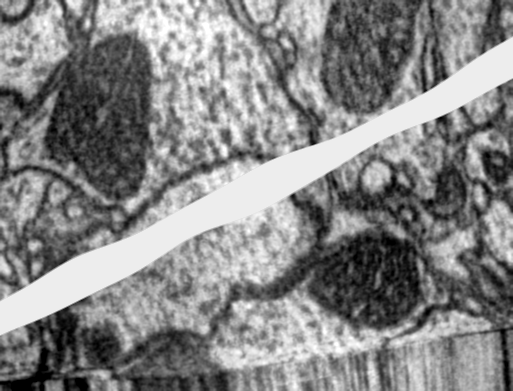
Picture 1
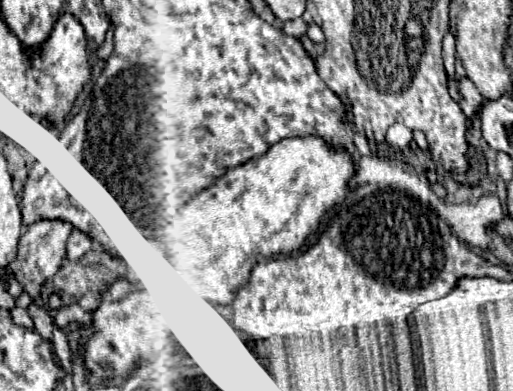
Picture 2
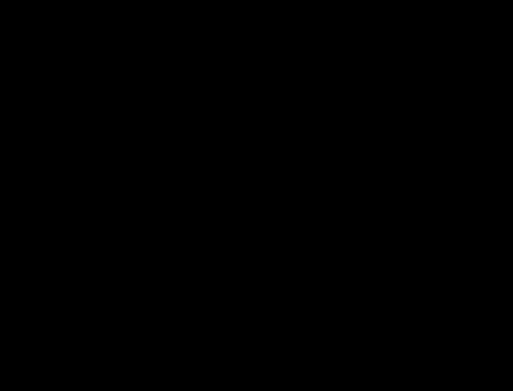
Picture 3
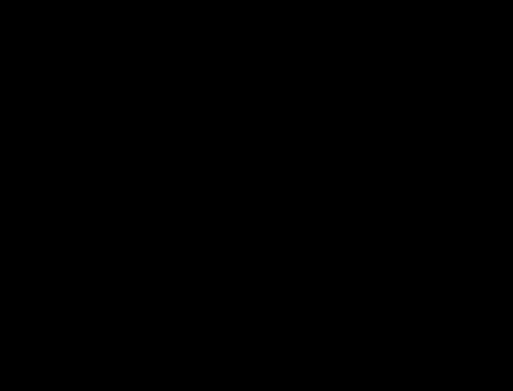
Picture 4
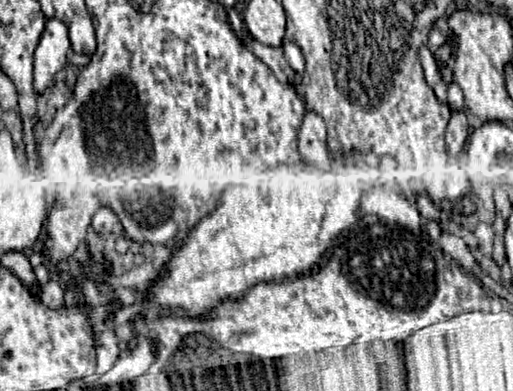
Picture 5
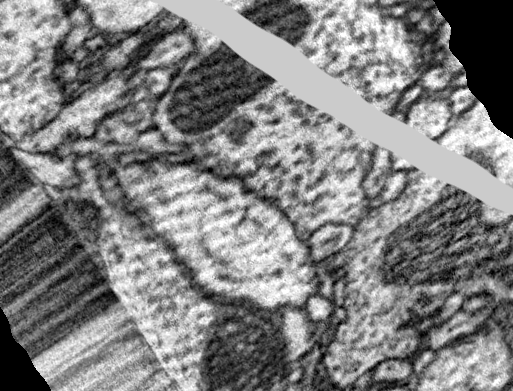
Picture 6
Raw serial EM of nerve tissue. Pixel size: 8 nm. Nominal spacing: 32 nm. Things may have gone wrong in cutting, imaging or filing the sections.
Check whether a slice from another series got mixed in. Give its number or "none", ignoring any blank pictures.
none

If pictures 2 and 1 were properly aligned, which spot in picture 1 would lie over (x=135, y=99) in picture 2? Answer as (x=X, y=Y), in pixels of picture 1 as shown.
(x=112, y=73)

